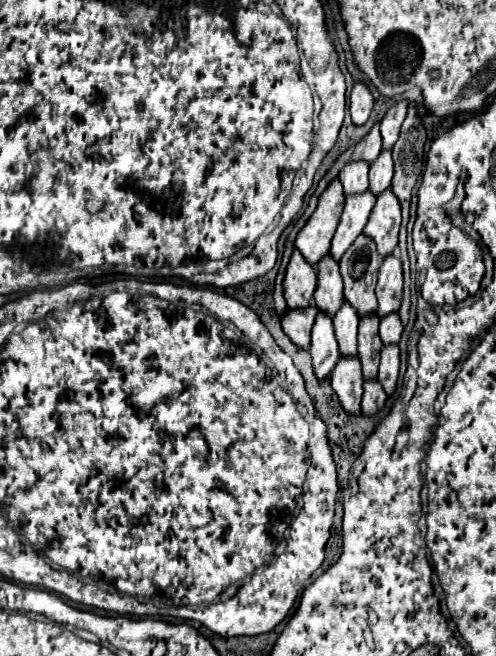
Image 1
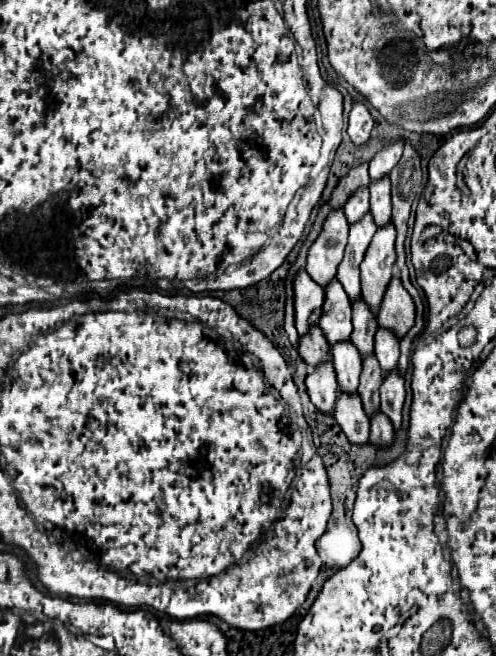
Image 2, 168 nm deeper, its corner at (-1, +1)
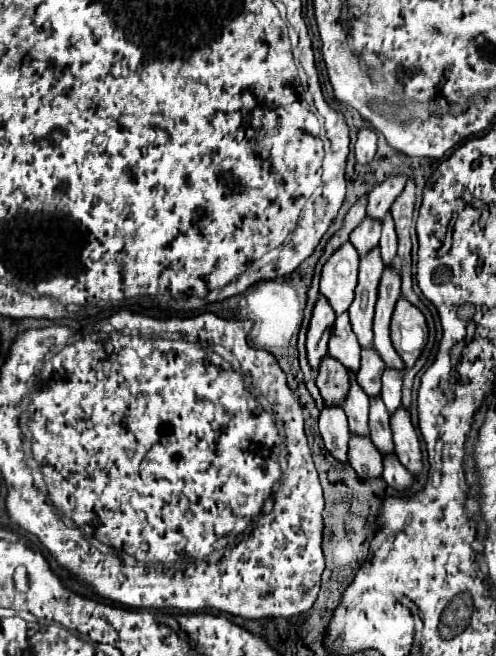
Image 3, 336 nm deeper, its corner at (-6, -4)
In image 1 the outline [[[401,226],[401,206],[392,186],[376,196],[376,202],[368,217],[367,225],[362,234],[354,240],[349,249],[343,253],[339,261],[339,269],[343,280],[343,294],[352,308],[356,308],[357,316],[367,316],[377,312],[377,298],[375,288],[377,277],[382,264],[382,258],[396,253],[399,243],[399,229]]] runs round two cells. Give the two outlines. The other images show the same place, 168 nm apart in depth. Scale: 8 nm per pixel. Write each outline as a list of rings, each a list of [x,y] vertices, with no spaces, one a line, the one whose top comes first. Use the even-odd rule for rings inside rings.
[[[392,186],[376,196],[376,202],[364,226],[365,236],[370,236],[376,243],[380,258],[396,253],[401,226],[401,206]]]
[[[364,232],[354,240],[349,249],[343,253],[339,261],[339,269],[343,280],[343,294],[352,308],[356,308],[357,316],[367,316],[377,312],[375,288],[382,264],[382,258],[377,253],[377,246],[370,236]]]

